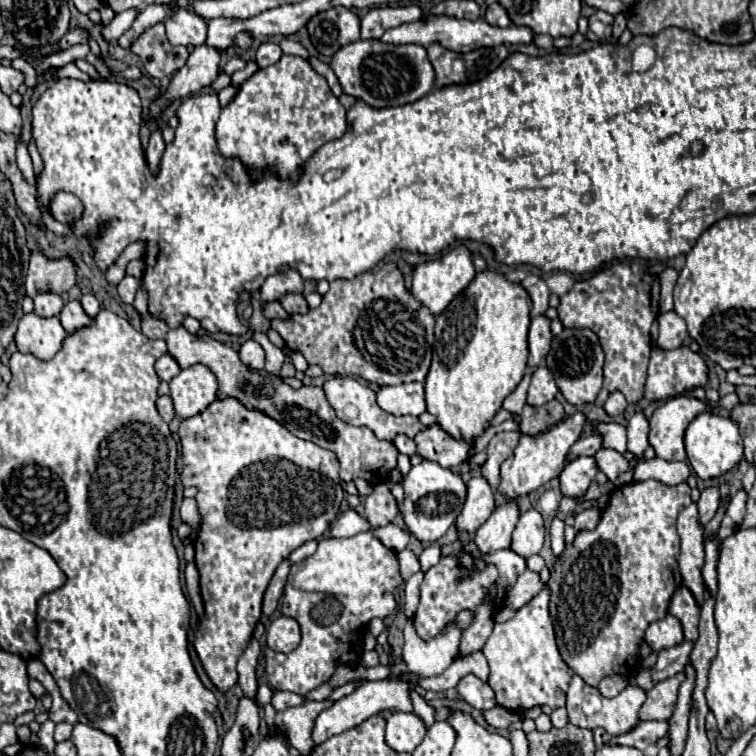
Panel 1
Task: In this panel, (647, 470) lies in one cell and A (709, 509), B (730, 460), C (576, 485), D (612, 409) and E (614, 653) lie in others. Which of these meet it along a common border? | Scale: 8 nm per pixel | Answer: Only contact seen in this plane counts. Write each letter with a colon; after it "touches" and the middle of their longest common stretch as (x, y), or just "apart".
A: apart
B: touches (689, 466)
C: apart
D: apart
E: touches (660, 481)

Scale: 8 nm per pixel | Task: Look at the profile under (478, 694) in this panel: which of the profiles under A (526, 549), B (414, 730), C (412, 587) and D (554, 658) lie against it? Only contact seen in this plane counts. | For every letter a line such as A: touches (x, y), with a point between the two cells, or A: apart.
A: apart
B: apart
C: apart
D: touches (492, 691)

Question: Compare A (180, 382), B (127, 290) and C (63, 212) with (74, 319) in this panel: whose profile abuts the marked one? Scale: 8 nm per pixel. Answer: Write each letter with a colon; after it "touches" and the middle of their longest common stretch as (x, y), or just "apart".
A: apart
B: apart
C: apart

